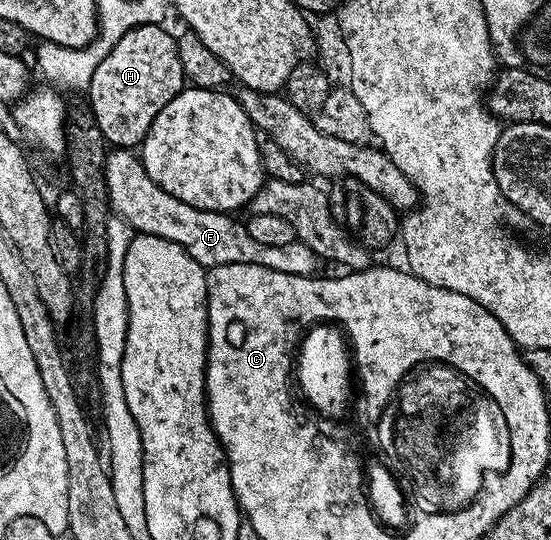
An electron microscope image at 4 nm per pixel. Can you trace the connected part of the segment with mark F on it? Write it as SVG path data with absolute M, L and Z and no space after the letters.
M113 148L104 163L104 180L108 185L108 204L111 212L120 217L129 229L137 234L149 233L178 243L205 271L230 263L246 263L258 267L270 267L270 271L282 271L286 275L313 276L317 272L318 258L306 243L295 241L282 247L269 247L257 243L250 236L243 220L218 211L206 211L174 199L170 191L162 191L146 171L143 160L133 150Z

